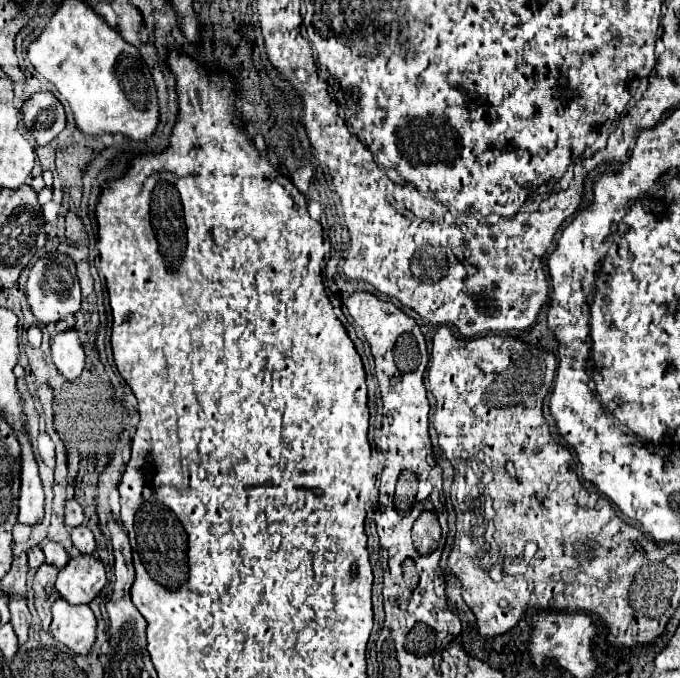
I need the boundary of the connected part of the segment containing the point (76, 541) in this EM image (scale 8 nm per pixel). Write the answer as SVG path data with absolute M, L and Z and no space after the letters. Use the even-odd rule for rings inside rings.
M87 526L73 528L71 536L73 536L73 546L81 554L93 554L95 552L95 538L93 538L93 532Z

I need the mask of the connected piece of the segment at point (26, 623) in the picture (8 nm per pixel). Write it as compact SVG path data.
M11 596L9 598L9 610L11 610L11 626L13 626L15 634L17 634L19 646L23 646L27 642L27 638L29 638L29 626L31 626L29 608L27 608L23 598Z

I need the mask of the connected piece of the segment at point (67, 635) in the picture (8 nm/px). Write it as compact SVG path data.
M59 598L53 608L53 622L51 622L51 636L65 644L73 654L87 656L91 654L95 642L95 628L97 620L89 606L73 606Z

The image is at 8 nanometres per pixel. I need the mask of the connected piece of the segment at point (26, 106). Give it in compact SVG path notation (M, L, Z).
M37 92L23 102L23 122L35 146L47 146L65 128L65 110L51 92Z

